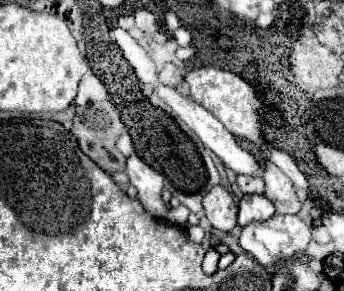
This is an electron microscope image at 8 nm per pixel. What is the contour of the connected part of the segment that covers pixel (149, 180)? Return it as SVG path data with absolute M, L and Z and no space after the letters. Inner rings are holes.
M130 155L126 159L126 175L130 183L138 189L138 199L144 205L144 209L156 219L164 219L168 213L168 207L160 197L164 177L156 173L152 167L148 167L138 155Z

